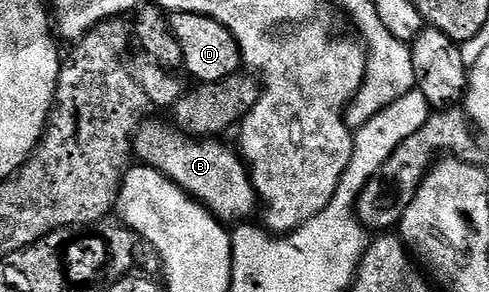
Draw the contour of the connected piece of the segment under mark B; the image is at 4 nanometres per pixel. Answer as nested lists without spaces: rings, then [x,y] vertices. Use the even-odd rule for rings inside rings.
[[[141,120],[140,128],[137,129],[134,138],[134,153],[143,164],[150,165],[162,175],[166,175],[173,181],[183,193],[188,194],[200,202],[213,217],[221,222],[240,223],[258,209],[256,189],[252,185],[252,178],[248,176],[248,166],[244,164],[239,152],[228,145],[223,145],[220,139],[197,139],[189,137],[187,133],[180,132],[175,124],[163,125],[160,121]]]

